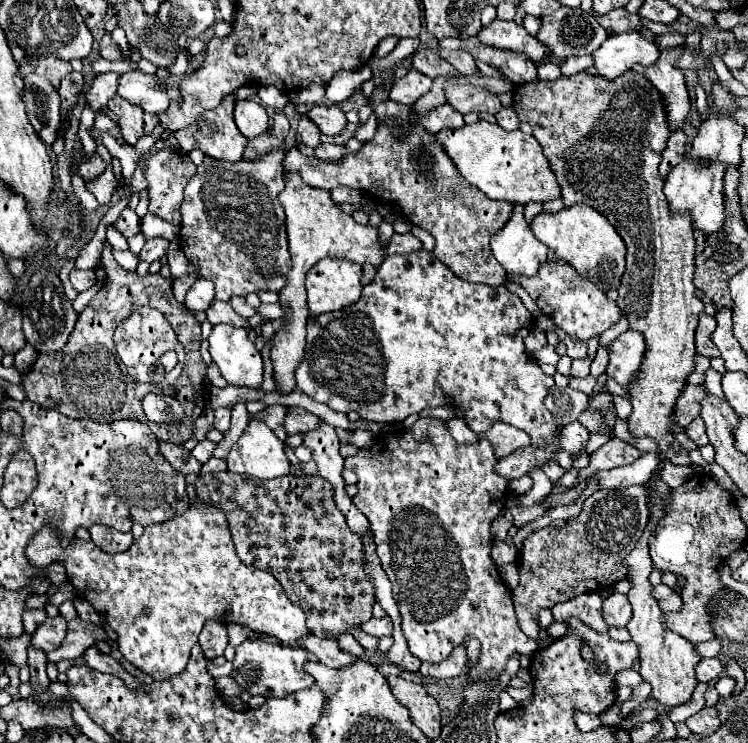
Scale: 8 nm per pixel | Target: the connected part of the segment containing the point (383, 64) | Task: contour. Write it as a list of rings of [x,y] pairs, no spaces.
[[[401,38],[399,44],[397,44],[397,48],[391,52],[389,58],[381,58],[381,60],[375,58],[375,62],[371,62],[373,72],[377,72],[377,70],[385,70],[385,68],[393,68],[399,60],[403,60],[403,58],[415,54],[417,46],[419,46],[419,38]]]

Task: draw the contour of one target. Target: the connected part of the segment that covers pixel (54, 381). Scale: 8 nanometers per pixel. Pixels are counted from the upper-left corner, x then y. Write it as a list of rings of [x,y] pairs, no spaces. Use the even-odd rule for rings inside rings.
[[[106,242],[103,248],[103,262],[115,262],[115,266],[107,266],[107,284],[91,298],[87,308],[79,314],[77,324],[61,352],[53,354],[39,354],[35,360],[33,368],[21,376],[21,388],[27,394],[27,400],[41,404],[43,408],[51,408],[61,412],[67,418],[75,420],[95,420],[101,424],[115,422],[119,418],[135,418],[145,422],[153,434],[159,440],[173,442],[173,444],[185,444],[189,438],[193,438],[193,424],[195,418],[201,416],[205,410],[205,400],[203,400],[203,378],[207,372],[207,364],[203,362],[199,354],[199,344],[201,344],[201,324],[185,310],[183,304],[179,304],[173,296],[171,282],[161,278],[159,274],[147,274],[139,278],[135,272],[125,272],[117,260],[113,258],[113,248]],[[141,306],[155,308],[165,314],[165,318],[171,322],[173,330],[177,332],[179,342],[183,344],[187,356],[183,371],[185,372],[185,424],[181,428],[177,426],[159,426],[147,420],[143,412],[143,398],[149,394],[149,384],[137,382],[135,378],[125,372],[125,366],[121,364],[121,358],[117,356],[115,344],[113,344],[113,334],[115,328],[129,318],[129,314]],[[189,376],[201,376],[201,384],[197,380],[191,380]]]

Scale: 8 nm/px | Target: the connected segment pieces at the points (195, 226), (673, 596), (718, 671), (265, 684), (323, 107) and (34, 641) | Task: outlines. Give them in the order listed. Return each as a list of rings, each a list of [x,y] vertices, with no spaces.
[[[273,152],[259,162],[221,162],[205,156],[195,176],[185,186],[185,198],[181,204],[181,248],[185,256],[199,268],[201,278],[209,278],[215,284],[217,300],[229,300],[229,296],[247,296],[249,292],[271,290],[281,292],[287,286],[287,272],[291,270],[285,214],[277,200],[283,188],[283,162],[287,152]]]
[[[659,584],[659,586],[655,588],[653,596],[657,596],[657,602],[661,604],[661,610],[667,612],[667,614],[669,614],[669,612],[681,612],[681,608],[683,608],[681,596],[679,596],[673,588],[669,588],[669,586],[665,586],[665,584]]]
[[[703,658],[703,660],[697,664],[695,672],[697,672],[697,680],[707,684],[707,682],[711,682],[711,680],[717,680],[717,678],[723,674],[723,664],[721,664],[719,658]]]
[[[245,640],[239,644],[233,660],[233,672],[231,678],[249,694],[259,694],[265,698],[281,698],[285,694],[293,694],[305,688],[311,688],[315,684],[313,676],[309,676],[303,670],[303,664],[309,660],[309,652],[305,652],[299,646],[281,646],[281,644],[269,644],[263,640]]]
[[[319,104],[307,112],[327,136],[337,136],[347,126],[347,116],[337,104]]]
[[[61,616],[47,618],[45,624],[41,624],[41,628],[37,628],[31,634],[31,646],[39,648],[43,652],[51,652],[51,650],[59,648],[65,634],[67,634],[67,622]]]

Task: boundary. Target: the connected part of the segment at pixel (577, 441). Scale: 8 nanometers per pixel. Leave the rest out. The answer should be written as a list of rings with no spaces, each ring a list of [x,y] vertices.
[[[579,422],[567,424],[561,428],[561,442],[569,454],[581,454],[585,452],[587,442],[589,442],[589,430],[581,426]]]

